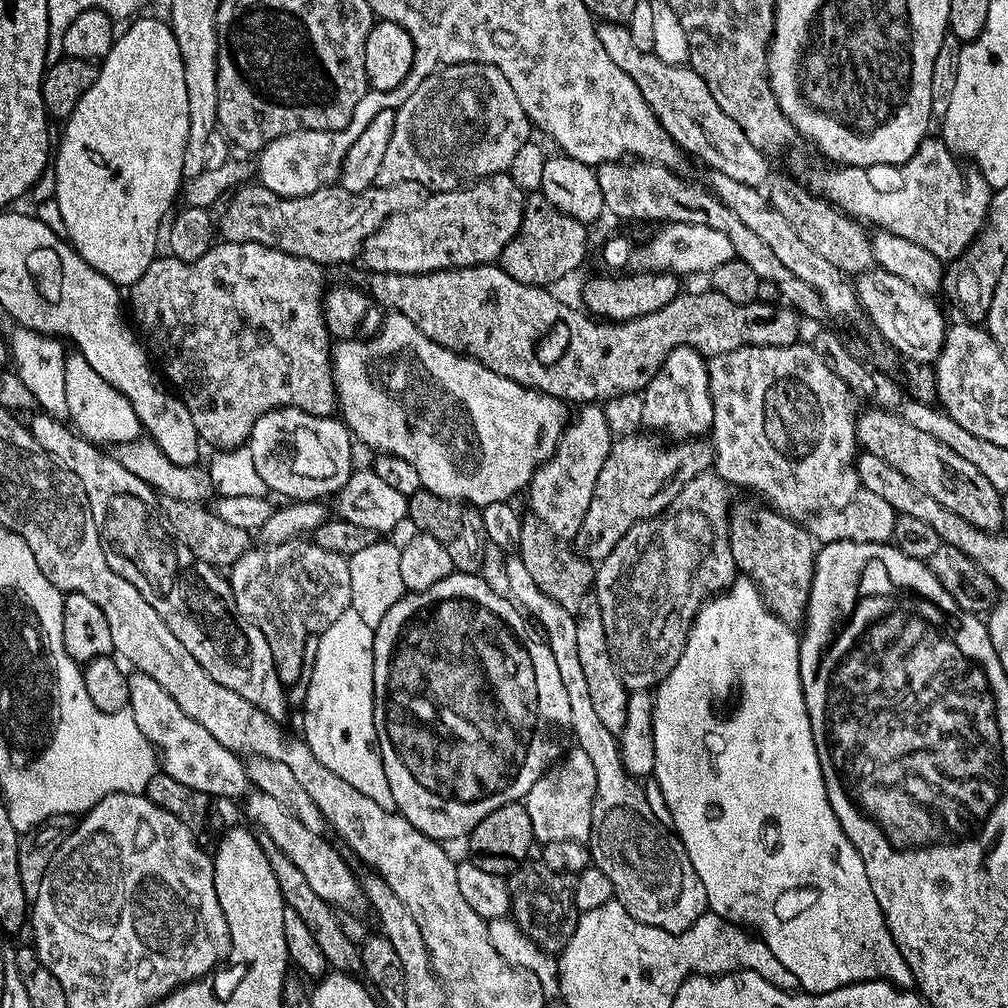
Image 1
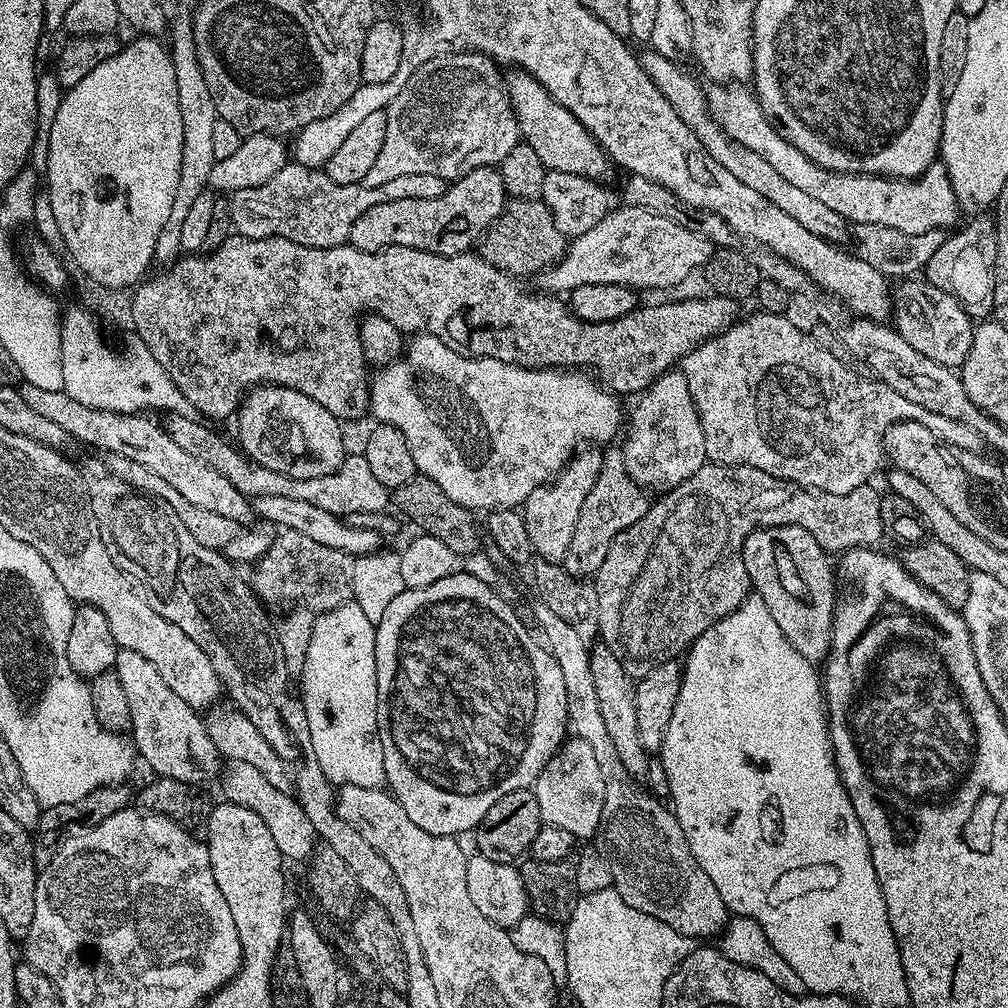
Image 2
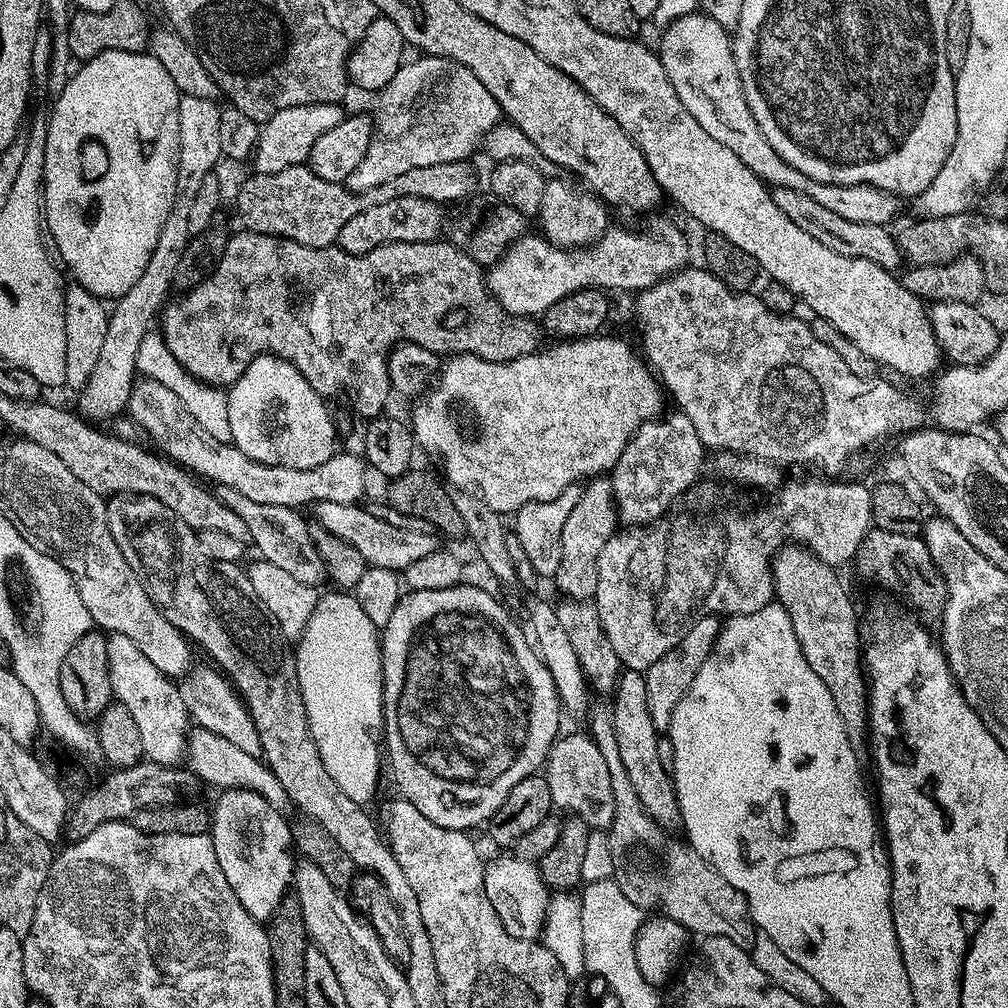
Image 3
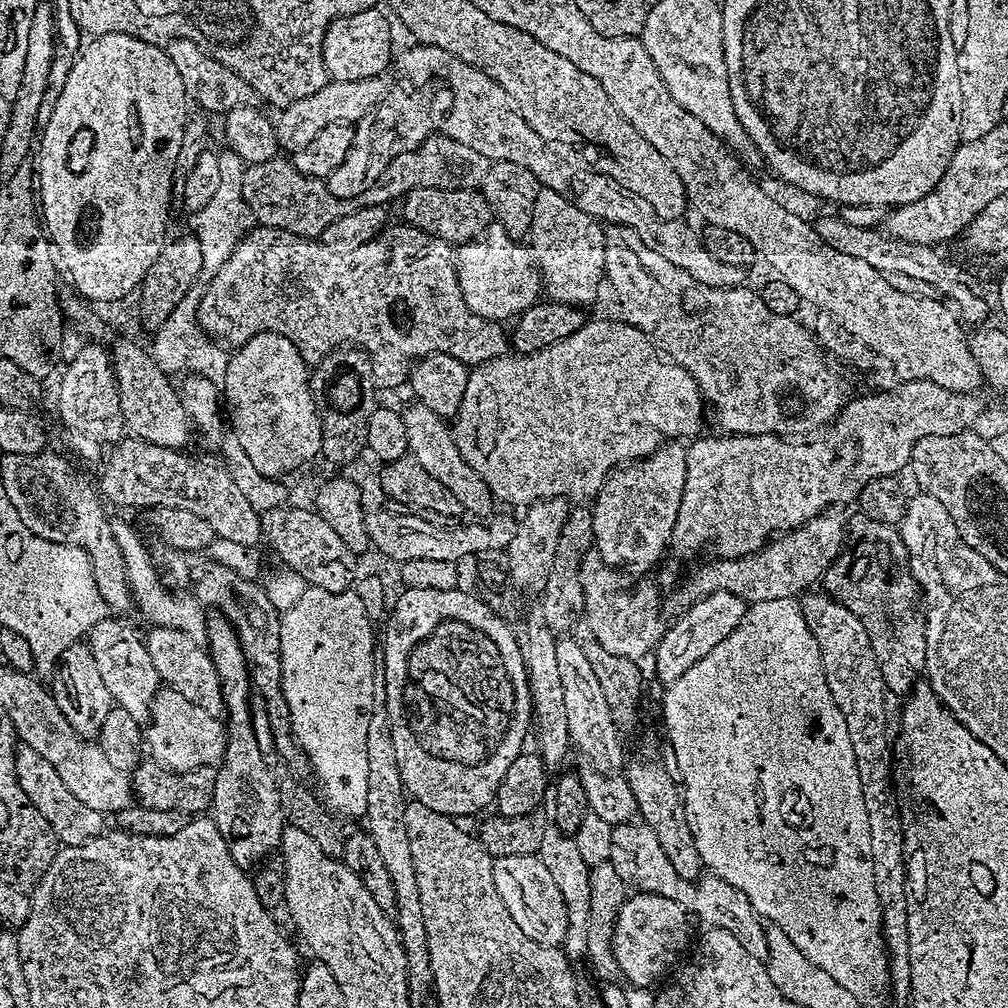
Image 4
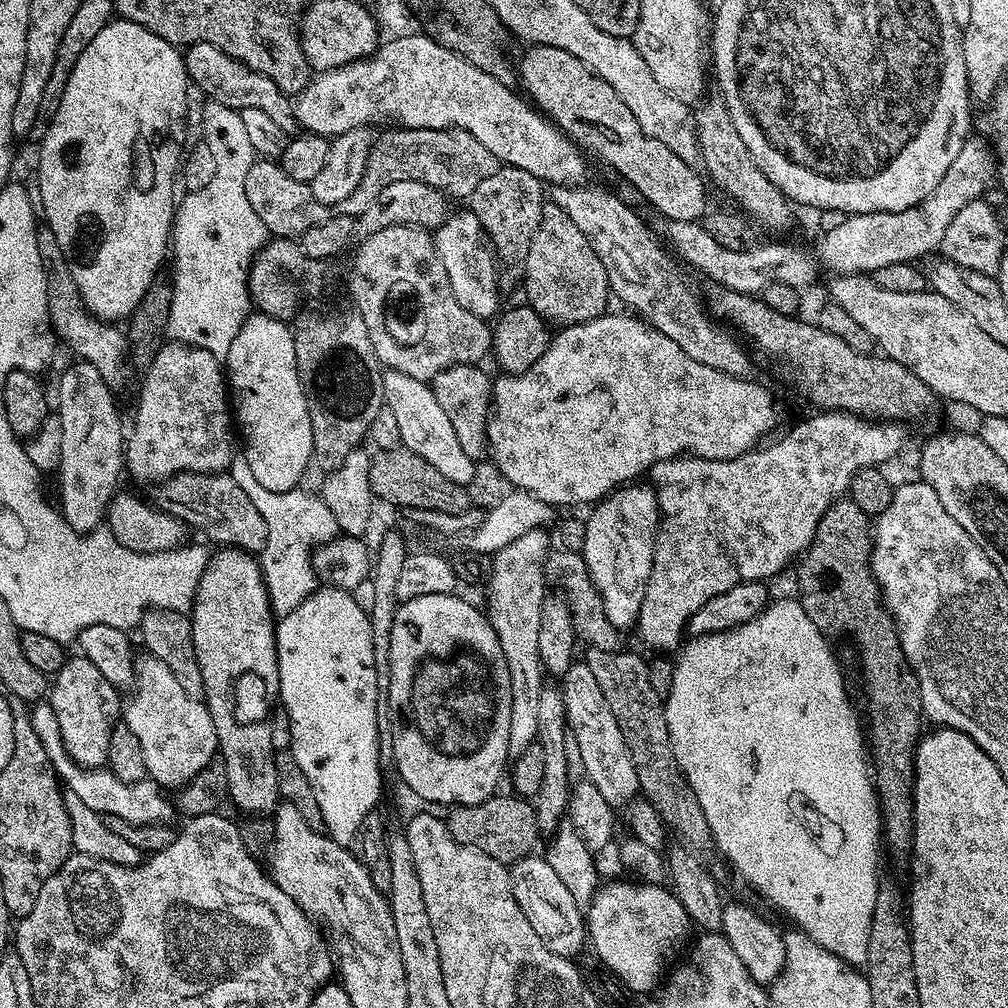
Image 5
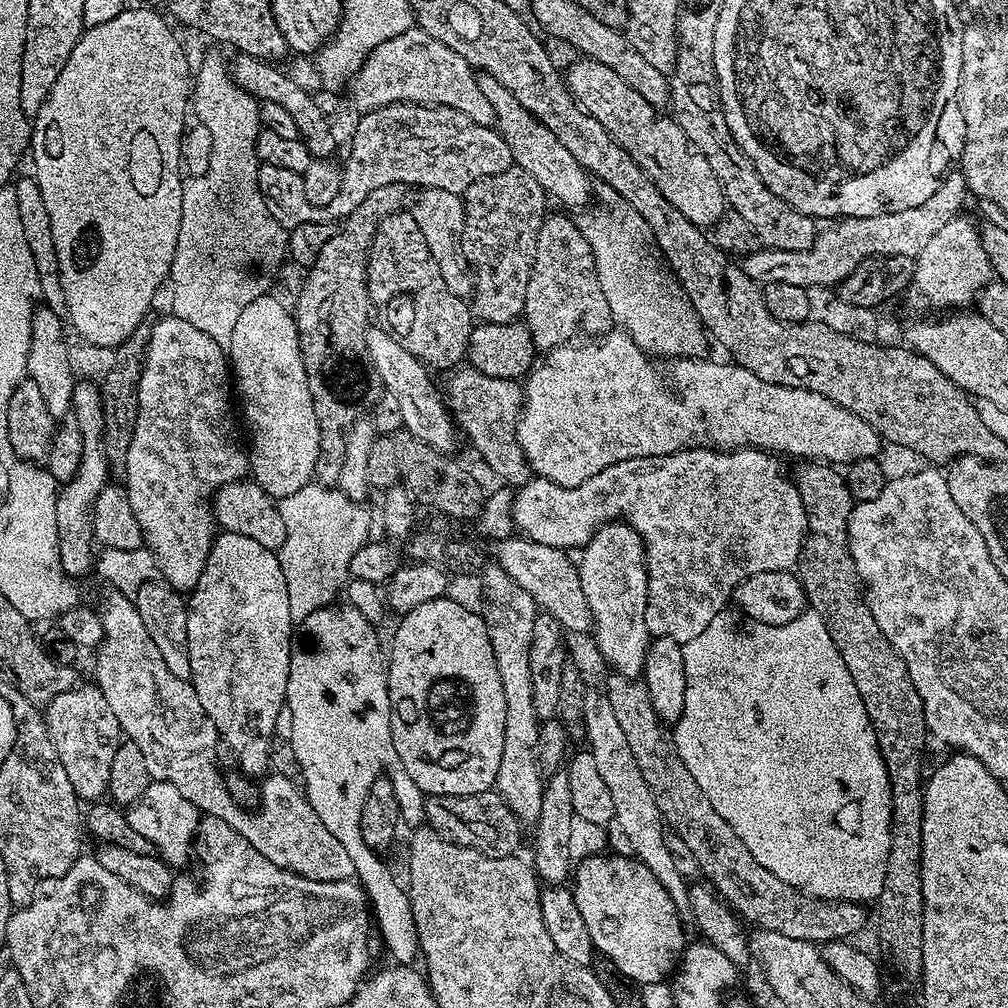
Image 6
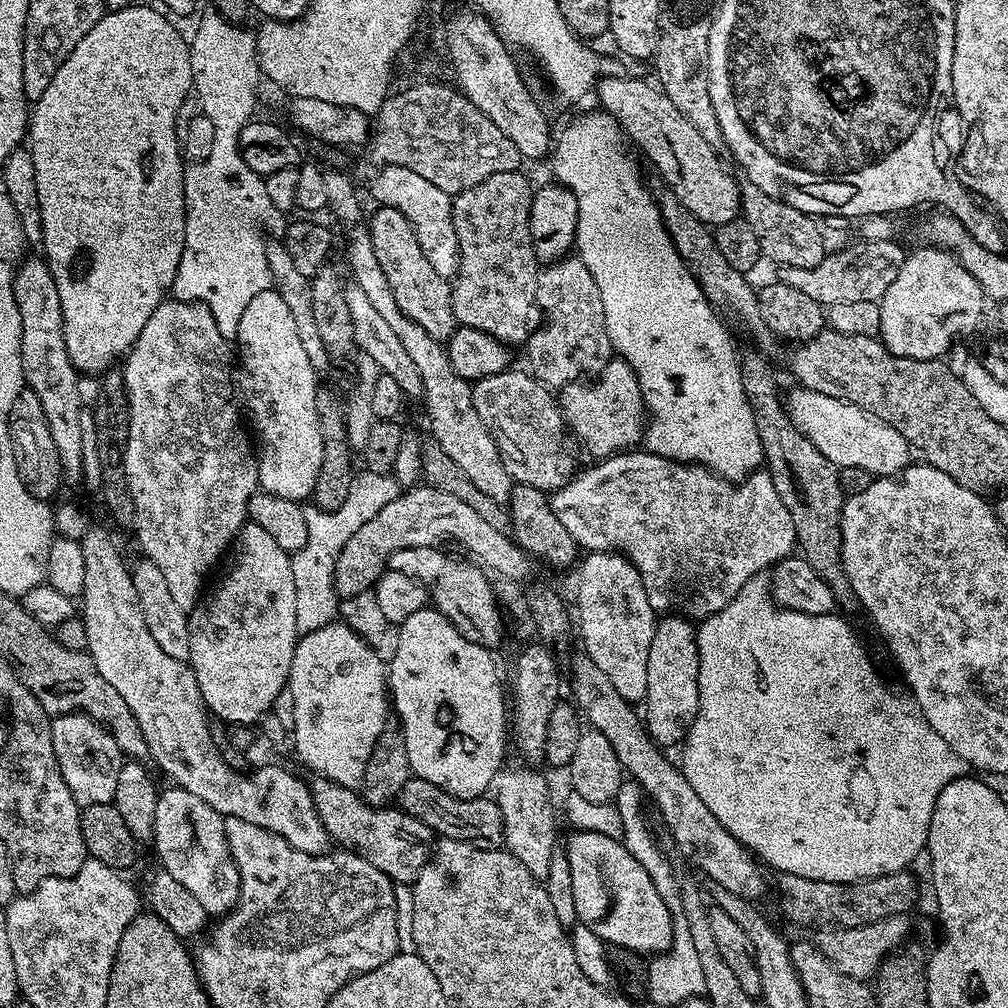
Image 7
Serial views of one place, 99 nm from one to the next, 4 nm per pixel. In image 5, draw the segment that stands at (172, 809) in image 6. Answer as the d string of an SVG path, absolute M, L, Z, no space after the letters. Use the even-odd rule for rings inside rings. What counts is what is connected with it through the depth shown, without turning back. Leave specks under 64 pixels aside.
M37 703L31 709L30 715L34 730L52 762L52 768L62 781L63 787L68 792L78 794L78 799L84 805L90 806L90 810L99 812L104 816L126 818L126 822L131 824L167 825L171 821L168 819L172 816L172 804L163 796L165 793L162 791L161 785L157 784L155 780L149 778L137 784L127 784L126 782L118 782L118 778L114 778L114 774L108 771L107 767L81 768L70 758L70 754L62 742L62 734L58 730L58 718L54 718L51 703Z

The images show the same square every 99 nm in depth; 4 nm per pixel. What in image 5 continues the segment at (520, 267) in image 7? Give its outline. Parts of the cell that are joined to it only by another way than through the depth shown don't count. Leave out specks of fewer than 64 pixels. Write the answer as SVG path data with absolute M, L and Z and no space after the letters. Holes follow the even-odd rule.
M502 166L473 190L470 210L478 218L495 259L503 267L505 264L508 268L519 269L527 258L534 230L538 230L538 222L542 218L542 206L546 202L544 188L545 185L534 178L534 174L521 168Z

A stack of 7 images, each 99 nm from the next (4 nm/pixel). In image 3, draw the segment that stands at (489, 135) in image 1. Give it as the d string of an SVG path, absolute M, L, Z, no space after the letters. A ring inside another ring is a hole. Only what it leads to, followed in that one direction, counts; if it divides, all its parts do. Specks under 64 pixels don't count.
M420 54L417 57L401 63L398 74L375 97L370 150L366 150L366 158L350 174L346 182L348 191L369 192L382 186L382 182L406 174L406 170L468 160L501 123L500 104L482 86L474 70L445 56Z

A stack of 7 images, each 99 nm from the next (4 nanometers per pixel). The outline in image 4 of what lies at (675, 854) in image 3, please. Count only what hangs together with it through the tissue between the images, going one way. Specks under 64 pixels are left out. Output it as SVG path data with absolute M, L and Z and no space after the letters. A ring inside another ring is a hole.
M629 822L615 825L612 829L612 849L610 850L610 863L614 870L622 877L625 885L636 892L649 892L658 894L662 898L670 898L687 908L693 917L708 920L704 922L718 922L719 927L730 930L754 958L764 960L768 954L768 943L764 937L765 925L761 917L757 916L752 904L734 886L727 884L721 876L705 875L693 882L683 880L666 858L666 850L662 850L662 842L650 830L650 826L643 822Z

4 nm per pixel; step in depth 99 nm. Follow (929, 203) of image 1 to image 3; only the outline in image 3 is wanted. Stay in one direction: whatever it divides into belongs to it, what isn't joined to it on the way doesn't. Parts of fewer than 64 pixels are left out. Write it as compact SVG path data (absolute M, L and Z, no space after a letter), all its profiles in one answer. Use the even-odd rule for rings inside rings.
M697 10L667 25L663 32L658 55L666 70L666 78L670 78L670 86L674 86L674 94L678 94L682 106L690 110L698 126L702 126L702 130L706 130L710 138L722 142L722 146L742 158L744 165L764 184L771 189L798 190L798 194L814 198L814 202L819 202L826 206L826 210L847 218L849 222L891 225L901 204L891 192L878 190L869 184L838 186L814 182L814 178L806 178L802 170L794 170L794 166L778 158L774 146L766 142L766 134L758 130L758 122L754 122L750 106L746 106L746 94L742 94L742 78L738 78L729 29Z

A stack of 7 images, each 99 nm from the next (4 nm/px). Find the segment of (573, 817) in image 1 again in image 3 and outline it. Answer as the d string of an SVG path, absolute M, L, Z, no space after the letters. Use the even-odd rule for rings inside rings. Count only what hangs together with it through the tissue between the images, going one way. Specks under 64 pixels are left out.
M572 732L569 736L561 735L557 739L548 752L542 775L546 778L550 798L557 809L565 808L565 813L580 816L588 823L589 829L607 830L614 818L614 790L610 790L610 770L606 770L606 758L602 758L602 750L598 750L591 735L581 732Z

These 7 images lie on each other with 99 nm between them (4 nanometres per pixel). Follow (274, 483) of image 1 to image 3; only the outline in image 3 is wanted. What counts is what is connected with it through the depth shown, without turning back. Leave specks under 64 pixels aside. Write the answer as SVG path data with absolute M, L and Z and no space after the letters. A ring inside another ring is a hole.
M267 354L254 358L250 366L227 389L230 410L230 434L232 443L242 454L270 466L290 466L294 470L310 470L310 466L322 466L326 458L336 455L336 424L328 413L325 397L319 396L302 378L302 374L290 362Z

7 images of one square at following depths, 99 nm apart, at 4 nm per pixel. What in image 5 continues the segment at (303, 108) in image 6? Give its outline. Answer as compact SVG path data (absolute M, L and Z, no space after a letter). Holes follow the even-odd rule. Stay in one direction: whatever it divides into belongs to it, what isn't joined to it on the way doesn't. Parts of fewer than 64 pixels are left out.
M209 44L187 45L183 57L189 81L195 87L197 84L208 95L209 101L237 110L246 107L262 110L267 117L276 120L278 126L285 130L297 127L293 97L280 90L273 80L266 78L266 74L258 74L258 70L250 70L250 66L246 66L241 60L230 58L230 54Z

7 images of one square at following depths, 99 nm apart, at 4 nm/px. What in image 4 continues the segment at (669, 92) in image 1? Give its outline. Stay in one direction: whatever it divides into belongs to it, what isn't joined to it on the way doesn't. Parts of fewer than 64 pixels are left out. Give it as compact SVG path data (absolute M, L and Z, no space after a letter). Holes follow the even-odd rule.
M836 216L822 217L820 221L815 221L814 227L822 238L822 242L826 242L826 246L830 246L842 254L850 254L850 258L862 258L862 262L874 266L874 270L879 272L885 274L894 272L907 274L910 278L919 278L921 282L927 282L929 286L934 286L936 293L945 301L951 302L955 311L965 321L987 321L984 319L988 316L988 300L984 297L983 290L980 289L979 278L974 273L967 272L962 265L940 256L941 249L939 247L930 244L902 242L883 231L880 231L881 233L871 232L868 228L859 228L858 225L851 224L848 220L839 220Z

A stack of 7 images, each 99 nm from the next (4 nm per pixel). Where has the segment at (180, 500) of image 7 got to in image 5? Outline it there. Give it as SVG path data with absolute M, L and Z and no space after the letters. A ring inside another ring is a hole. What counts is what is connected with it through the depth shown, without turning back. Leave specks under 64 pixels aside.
M165 342L156 352L154 362L143 373L140 405L136 408L136 425L131 425L126 440L126 468L136 480L163 482L179 472L224 474L232 464L234 416L230 411L230 388L221 361L210 350L193 344Z

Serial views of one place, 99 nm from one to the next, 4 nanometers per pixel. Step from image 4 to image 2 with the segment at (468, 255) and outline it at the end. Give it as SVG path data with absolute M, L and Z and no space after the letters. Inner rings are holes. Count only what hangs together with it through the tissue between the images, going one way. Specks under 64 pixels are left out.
M627 206L613 207L586 234L571 237L562 259L539 273L538 281L545 293L571 294L578 286L590 282L614 282L618 286L635 288L672 288L691 272L699 273L713 254L714 246L702 234L658 218L650 210Z

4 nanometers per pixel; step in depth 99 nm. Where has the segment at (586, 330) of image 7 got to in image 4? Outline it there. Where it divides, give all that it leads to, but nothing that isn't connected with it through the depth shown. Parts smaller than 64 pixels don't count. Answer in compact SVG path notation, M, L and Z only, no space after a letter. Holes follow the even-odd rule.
M541 188L538 202L534 202L534 218L526 240L530 245L532 259L536 261L536 266L540 269L543 295L549 301L557 304L569 304L571 308L587 309L588 304L594 303L599 298L600 287L605 287L606 284L604 234L605 229L595 217L578 210L578 206L574 206L574 202L562 198L562 194L549 188Z

